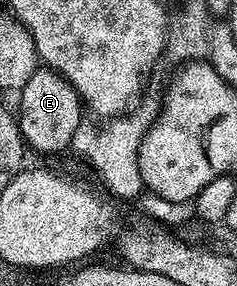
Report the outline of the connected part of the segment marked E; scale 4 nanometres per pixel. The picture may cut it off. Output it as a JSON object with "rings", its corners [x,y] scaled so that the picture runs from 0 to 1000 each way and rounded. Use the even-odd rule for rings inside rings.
{"rings":[[[165,234],[139,262],[122,262],[97,308],[76,315],[72,339],[72,420],[101,497],[165,535],[283,535],[312,462],[354,434],[359,413],[359,371],[312,304],[228,241]]]}

